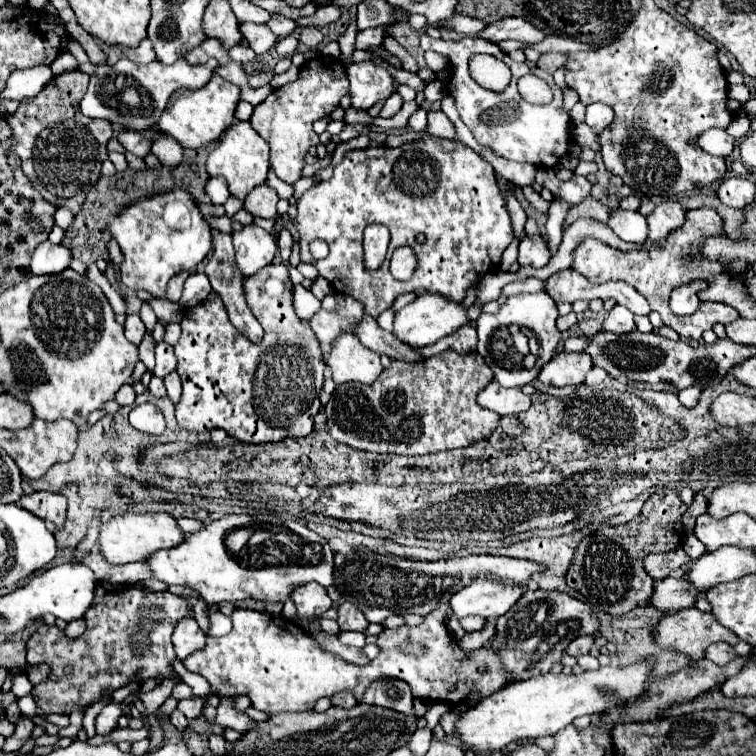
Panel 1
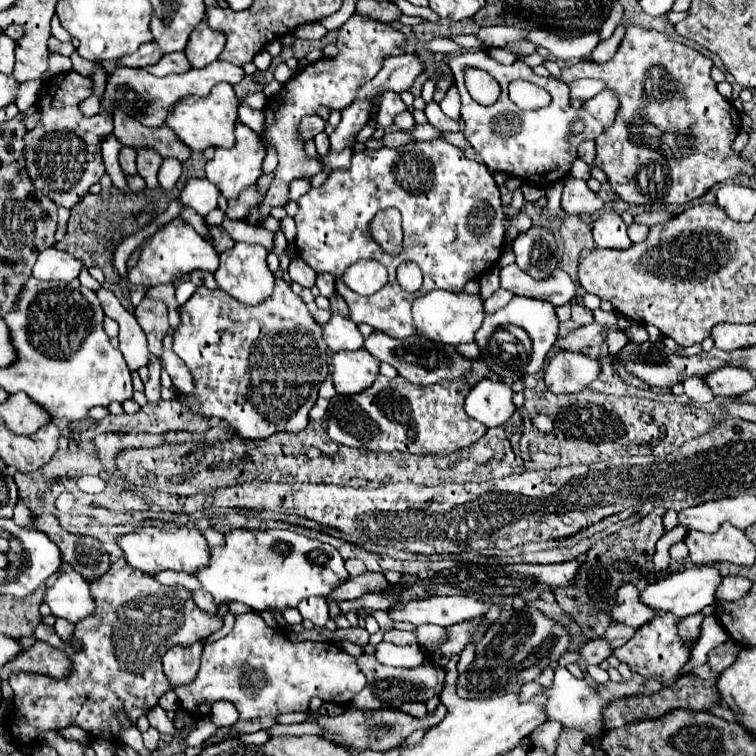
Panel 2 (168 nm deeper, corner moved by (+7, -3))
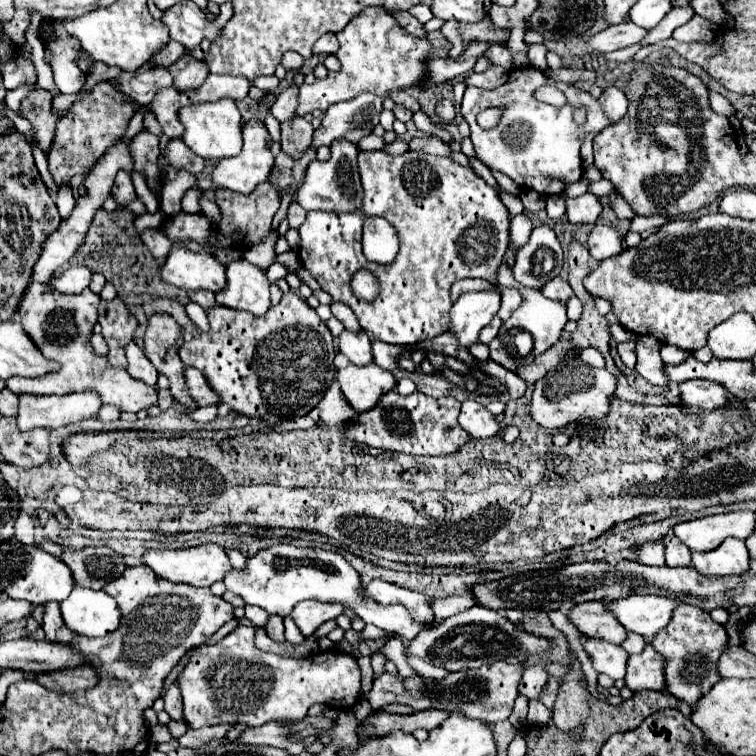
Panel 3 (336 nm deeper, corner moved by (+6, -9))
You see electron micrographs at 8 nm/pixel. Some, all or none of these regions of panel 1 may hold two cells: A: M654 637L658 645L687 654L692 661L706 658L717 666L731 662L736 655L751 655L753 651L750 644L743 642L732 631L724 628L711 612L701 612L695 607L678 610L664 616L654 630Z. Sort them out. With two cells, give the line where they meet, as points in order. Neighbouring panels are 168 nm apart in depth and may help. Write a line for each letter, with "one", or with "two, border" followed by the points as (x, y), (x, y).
A: two, border (737, 654), (725, 641), (714, 641), (704, 651), (705, 657)

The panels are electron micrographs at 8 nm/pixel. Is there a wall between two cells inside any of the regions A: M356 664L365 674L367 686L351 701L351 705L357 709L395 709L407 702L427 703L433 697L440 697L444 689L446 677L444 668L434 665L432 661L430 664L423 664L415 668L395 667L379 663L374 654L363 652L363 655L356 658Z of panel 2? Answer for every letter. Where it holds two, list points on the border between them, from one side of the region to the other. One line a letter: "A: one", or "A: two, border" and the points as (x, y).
A: one

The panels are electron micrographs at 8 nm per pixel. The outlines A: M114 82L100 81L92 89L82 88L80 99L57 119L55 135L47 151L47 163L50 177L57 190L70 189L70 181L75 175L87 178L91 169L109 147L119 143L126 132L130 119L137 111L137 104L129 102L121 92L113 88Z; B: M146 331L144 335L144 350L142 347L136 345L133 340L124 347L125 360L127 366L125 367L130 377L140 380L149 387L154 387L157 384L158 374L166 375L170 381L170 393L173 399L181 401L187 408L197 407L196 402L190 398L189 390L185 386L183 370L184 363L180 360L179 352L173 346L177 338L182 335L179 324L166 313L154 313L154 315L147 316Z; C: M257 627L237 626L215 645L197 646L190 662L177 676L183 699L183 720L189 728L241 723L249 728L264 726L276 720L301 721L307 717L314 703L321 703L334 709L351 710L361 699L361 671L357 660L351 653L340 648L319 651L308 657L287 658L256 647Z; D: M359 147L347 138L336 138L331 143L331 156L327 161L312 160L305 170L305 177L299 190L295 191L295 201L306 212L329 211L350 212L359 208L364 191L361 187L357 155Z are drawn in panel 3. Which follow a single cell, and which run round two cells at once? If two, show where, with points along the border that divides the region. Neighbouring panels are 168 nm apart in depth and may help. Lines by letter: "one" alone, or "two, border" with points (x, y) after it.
A: one
B: two, border (144, 350), (145, 357), (159, 373)
C: one
D: one

